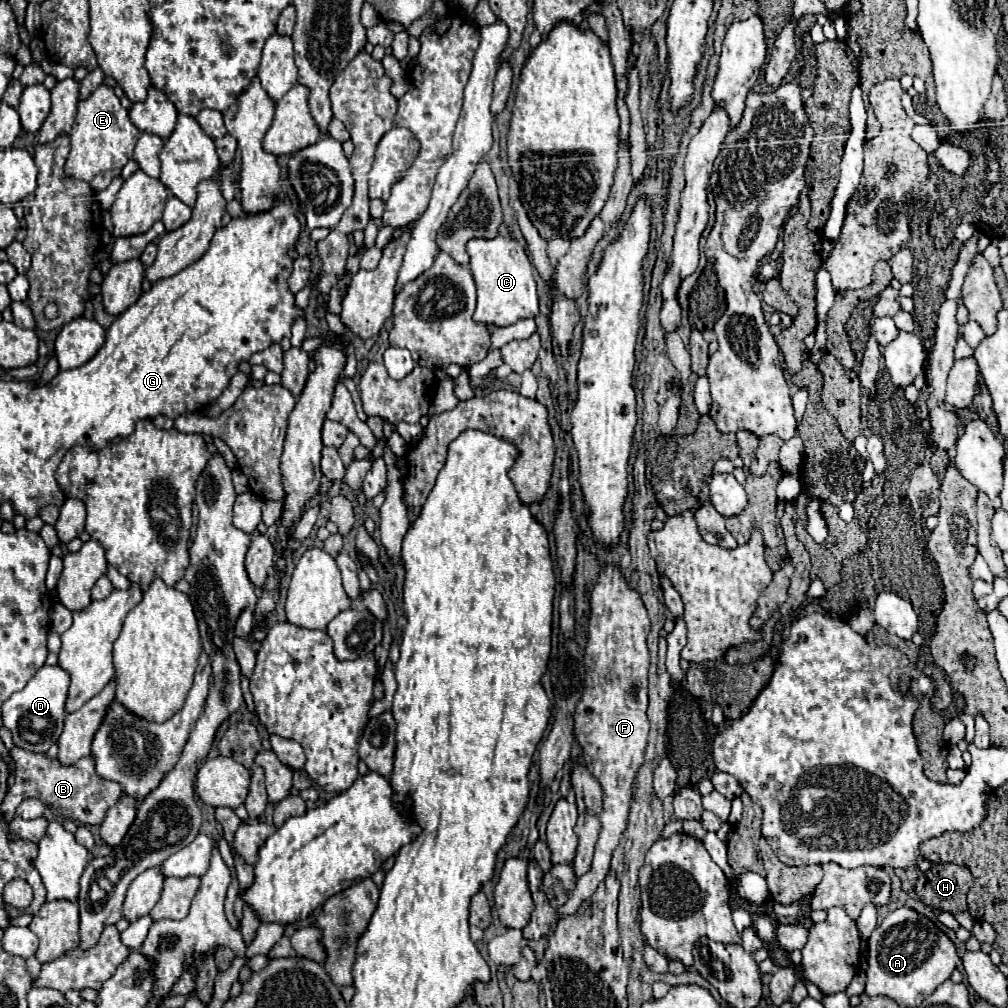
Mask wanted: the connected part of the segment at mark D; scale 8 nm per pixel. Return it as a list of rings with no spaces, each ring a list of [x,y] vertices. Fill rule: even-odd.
[[[42,666],[36,676],[20,690],[14,692],[2,706],[4,726],[10,728],[16,744],[32,752],[48,752],[60,738],[66,716],[66,698],[70,688],[70,674],[60,666]]]

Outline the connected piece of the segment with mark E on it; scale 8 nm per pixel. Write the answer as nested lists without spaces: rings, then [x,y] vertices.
[[[98,86],[86,100],[78,102],[76,122],[70,132],[70,156],[66,160],[66,174],[74,180],[88,182],[96,192],[104,190],[114,176],[122,172],[134,154],[134,146],[142,132],[130,122],[128,110],[122,108],[112,86]]]

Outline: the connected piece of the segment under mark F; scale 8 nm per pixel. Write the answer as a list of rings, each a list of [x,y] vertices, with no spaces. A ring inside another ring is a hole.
[[[604,566],[590,592],[588,644],[584,652],[586,686],[582,692],[582,700],[578,702],[574,712],[574,736],[584,750],[586,766],[600,780],[604,790],[604,810],[600,814],[602,832],[596,842],[590,872],[578,880],[568,902],[556,910],[558,918],[576,914],[582,902],[596,892],[600,882],[604,882],[610,870],[612,852],[616,850],[622,832],[626,830],[630,810],[628,802],[632,800],[632,782],[644,762],[644,750],[650,730],[650,722],[646,716],[650,668],[650,650],[646,644],[648,632],[650,618],[642,596],[634,588],[630,588],[620,566]]]

